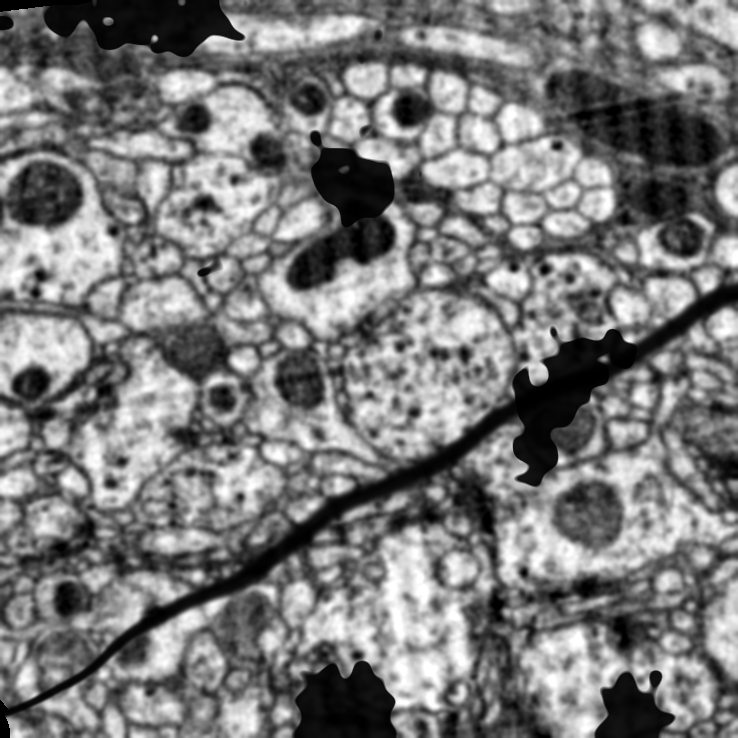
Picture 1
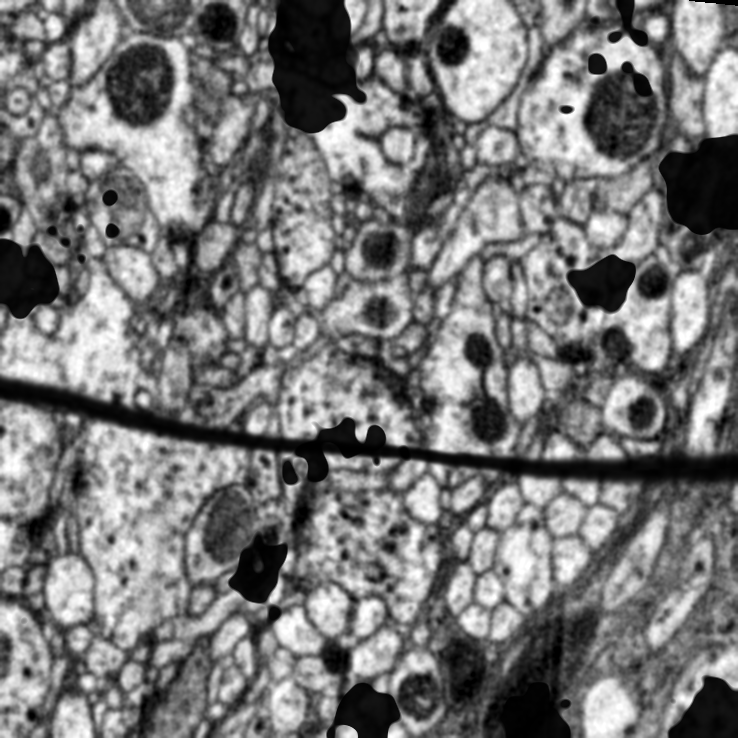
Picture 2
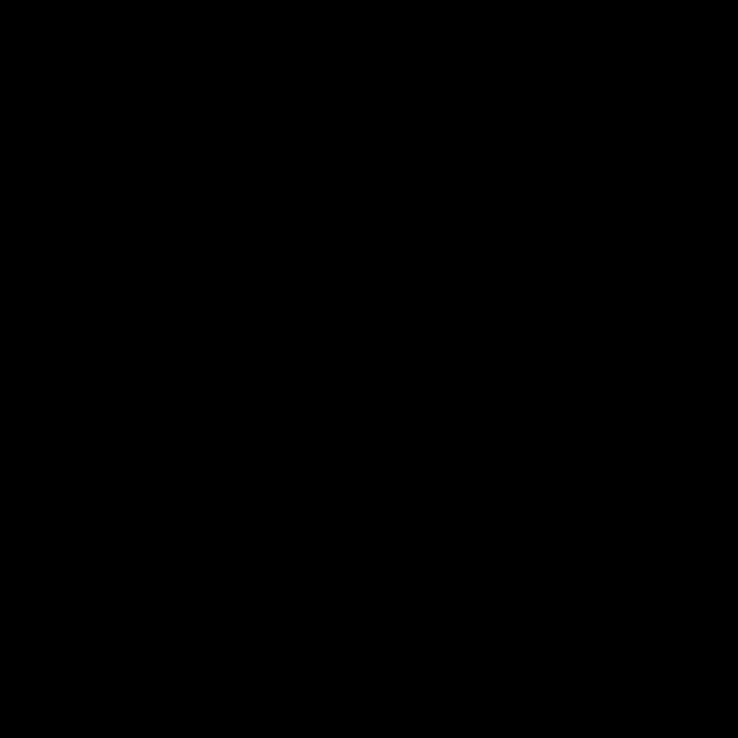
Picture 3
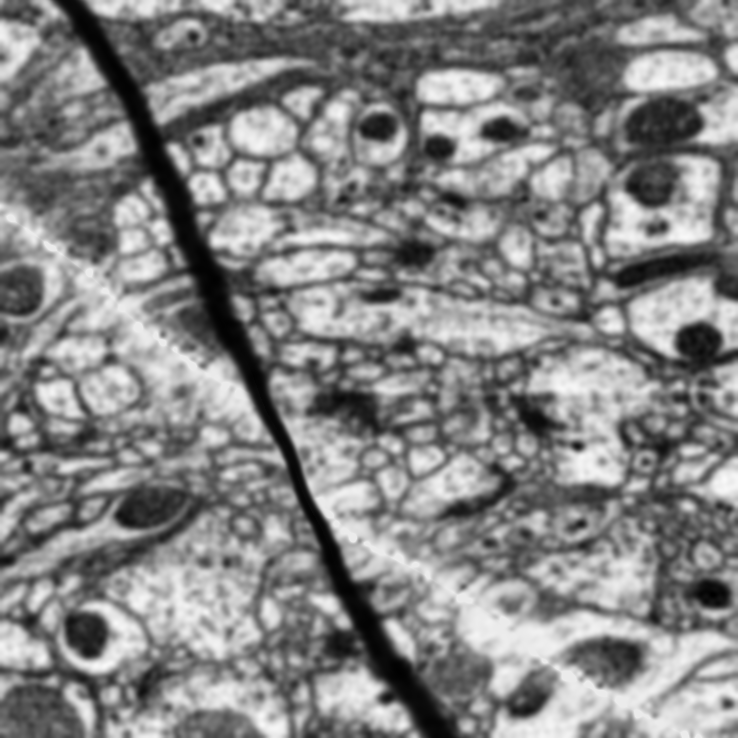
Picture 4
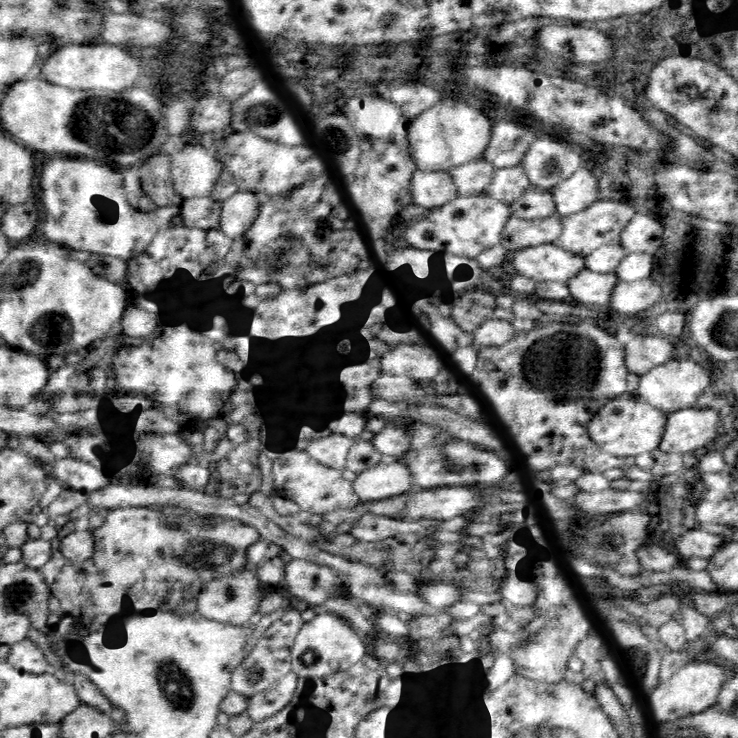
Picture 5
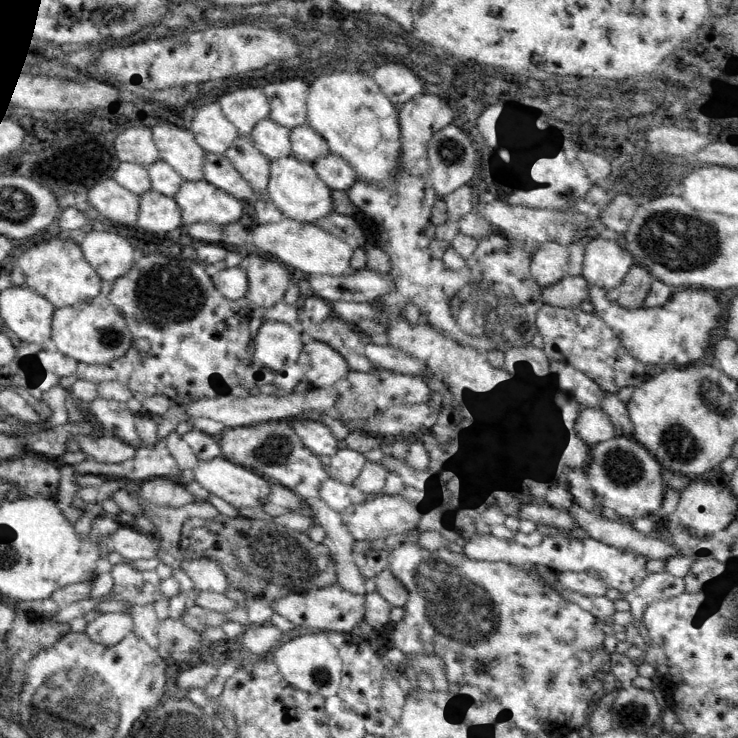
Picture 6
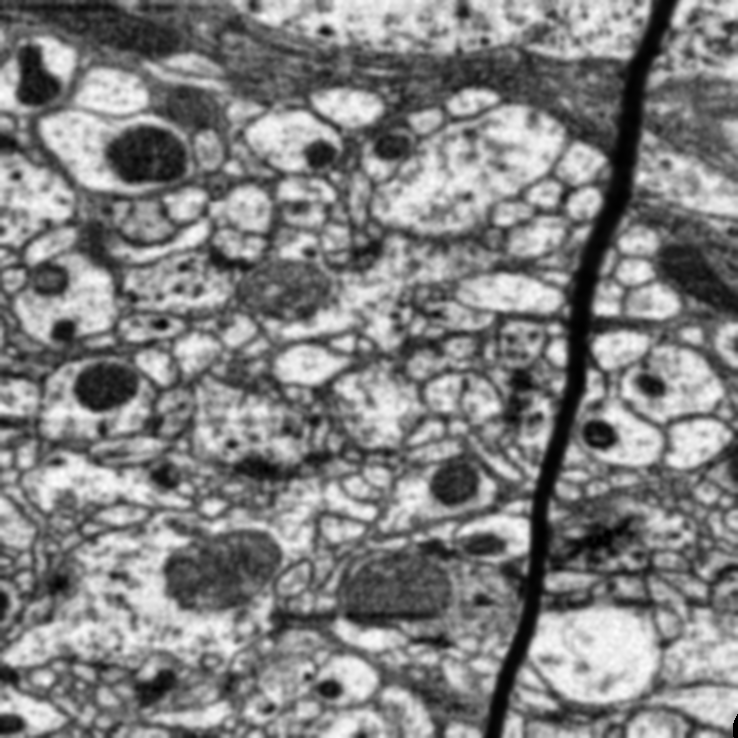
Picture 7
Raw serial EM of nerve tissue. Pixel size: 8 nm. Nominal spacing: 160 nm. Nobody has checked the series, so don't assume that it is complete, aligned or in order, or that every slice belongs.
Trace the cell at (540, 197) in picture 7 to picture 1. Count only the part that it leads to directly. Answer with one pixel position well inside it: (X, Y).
(402, 116)

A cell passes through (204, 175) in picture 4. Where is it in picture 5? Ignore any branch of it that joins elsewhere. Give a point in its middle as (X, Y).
(510, 184)

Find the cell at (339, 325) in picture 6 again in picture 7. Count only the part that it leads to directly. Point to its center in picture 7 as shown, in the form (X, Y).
(425, 363)

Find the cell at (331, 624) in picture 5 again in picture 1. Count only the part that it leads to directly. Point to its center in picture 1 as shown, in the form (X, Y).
(298, 598)

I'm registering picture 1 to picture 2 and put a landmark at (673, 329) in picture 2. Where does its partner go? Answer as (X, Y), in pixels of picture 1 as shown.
(229, 95)

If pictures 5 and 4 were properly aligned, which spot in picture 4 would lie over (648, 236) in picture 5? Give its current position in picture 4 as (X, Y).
(112, 222)

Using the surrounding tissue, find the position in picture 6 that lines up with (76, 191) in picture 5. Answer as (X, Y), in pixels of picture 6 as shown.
(709, 306)

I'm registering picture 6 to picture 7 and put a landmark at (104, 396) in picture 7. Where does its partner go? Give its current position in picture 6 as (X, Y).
(615, 485)

